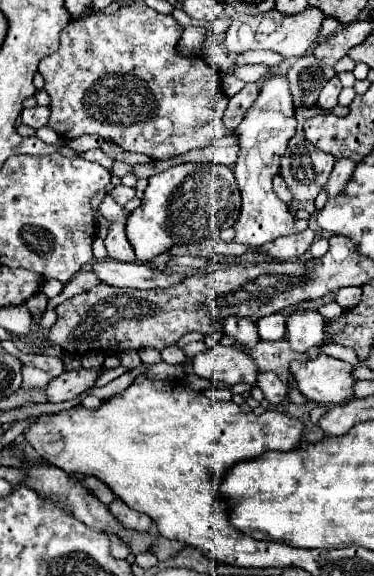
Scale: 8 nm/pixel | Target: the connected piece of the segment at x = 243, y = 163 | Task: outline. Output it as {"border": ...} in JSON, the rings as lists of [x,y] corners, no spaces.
{"border":[[[269,76],[259,90],[257,100],[247,110],[243,122],[237,126],[239,136],[239,156],[235,162],[235,178],[243,196],[241,216],[235,224],[237,242],[245,242],[251,246],[261,246],[263,242],[271,242],[279,236],[297,234],[307,228],[307,220],[295,218],[287,206],[281,206],[281,200],[275,196],[271,182],[279,174],[281,158],[287,150],[291,136],[295,134],[295,106],[289,92],[289,82],[285,76]]]}

